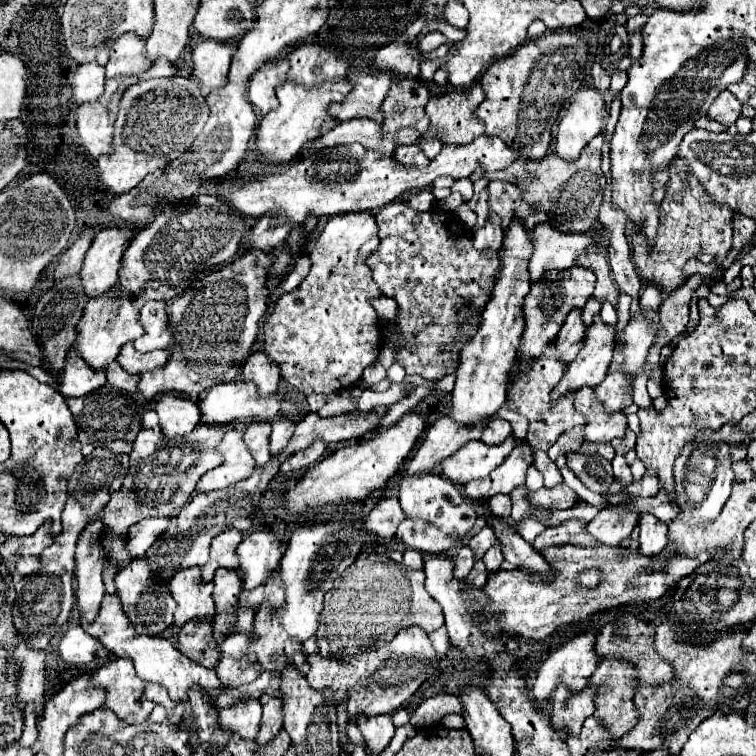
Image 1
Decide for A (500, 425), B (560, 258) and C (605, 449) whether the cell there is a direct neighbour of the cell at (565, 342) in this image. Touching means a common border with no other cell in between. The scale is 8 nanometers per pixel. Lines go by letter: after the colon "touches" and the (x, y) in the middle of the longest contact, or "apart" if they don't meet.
A: apart
B: apart
C: apart

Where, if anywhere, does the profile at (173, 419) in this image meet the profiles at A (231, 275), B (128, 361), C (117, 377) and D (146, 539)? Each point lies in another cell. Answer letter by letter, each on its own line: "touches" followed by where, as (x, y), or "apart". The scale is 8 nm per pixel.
A: touches (177, 393)
B: apart
C: apart
D: apart

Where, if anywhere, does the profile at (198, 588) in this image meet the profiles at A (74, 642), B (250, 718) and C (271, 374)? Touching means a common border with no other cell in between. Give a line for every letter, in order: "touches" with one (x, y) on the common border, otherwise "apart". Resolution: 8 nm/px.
A: apart
B: apart
C: apart

